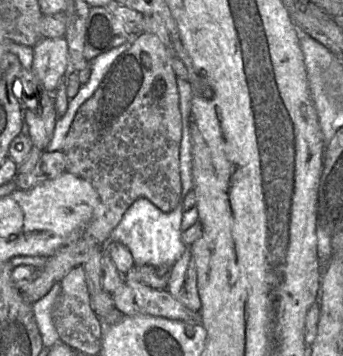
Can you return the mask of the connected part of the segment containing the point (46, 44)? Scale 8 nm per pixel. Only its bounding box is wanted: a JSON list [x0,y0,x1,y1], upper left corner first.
[32,36,71,94]

